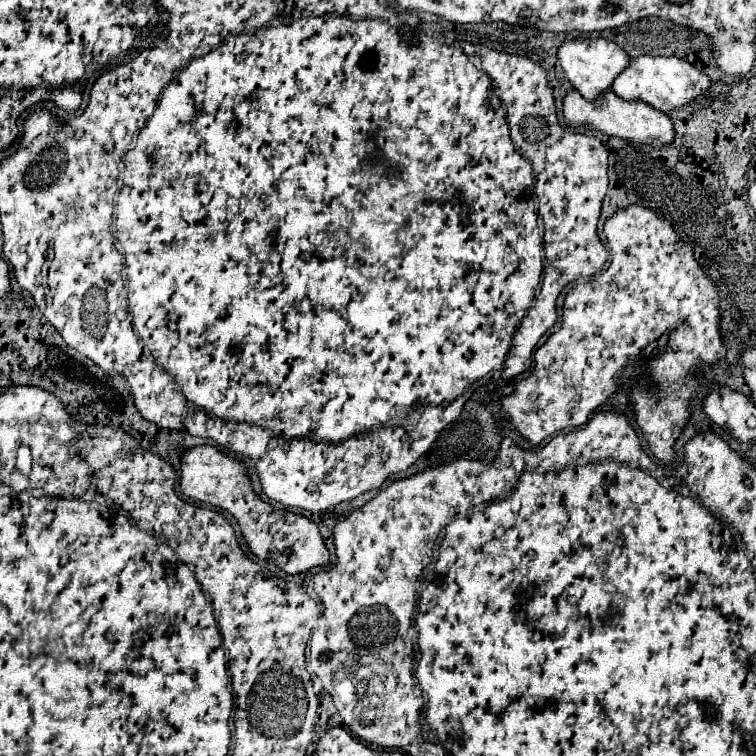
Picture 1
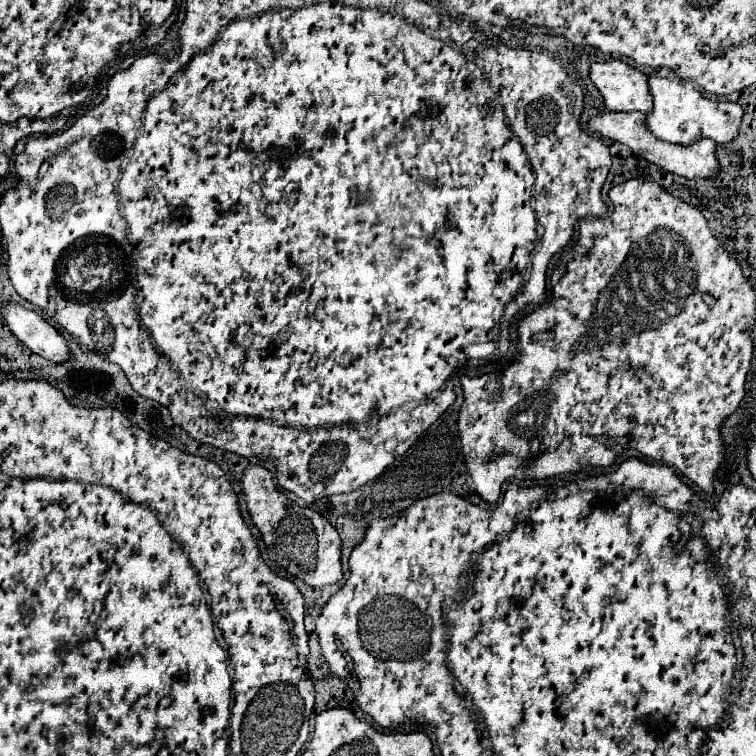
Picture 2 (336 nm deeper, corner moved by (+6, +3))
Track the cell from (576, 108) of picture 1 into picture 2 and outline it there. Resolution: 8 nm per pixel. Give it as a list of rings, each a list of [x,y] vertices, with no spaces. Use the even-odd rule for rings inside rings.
[[[598,113],[594,115],[588,125],[592,131],[600,133],[602,137],[610,139],[610,141],[618,141],[622,145],[626,145],[632,153],[636,153],[638,157],[648,159],[650,163],[658,165],[664,171],[682,175],[686,179],[696,179],[696,177],[710,177],[718,171],[718,161],[714,157],[714,147],[716,143],[708,137],[702,137],[690,145],[676,145],[676,143],[664,143],[658,141],[656,137],[650,137],[650,133],[646,133],[644,127],[644,113]]]

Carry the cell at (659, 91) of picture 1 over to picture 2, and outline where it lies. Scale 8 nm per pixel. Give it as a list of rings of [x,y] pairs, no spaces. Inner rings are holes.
[[[650,75],[648,89],[652,95],[652,111],[646,115],[646,129],[660,141],[688,145],[698,137],[710,137],[716,143],[730,143],[738,135],[742,107],[732,101],[712,101],[696,91],[690,83],[678,83]]]

